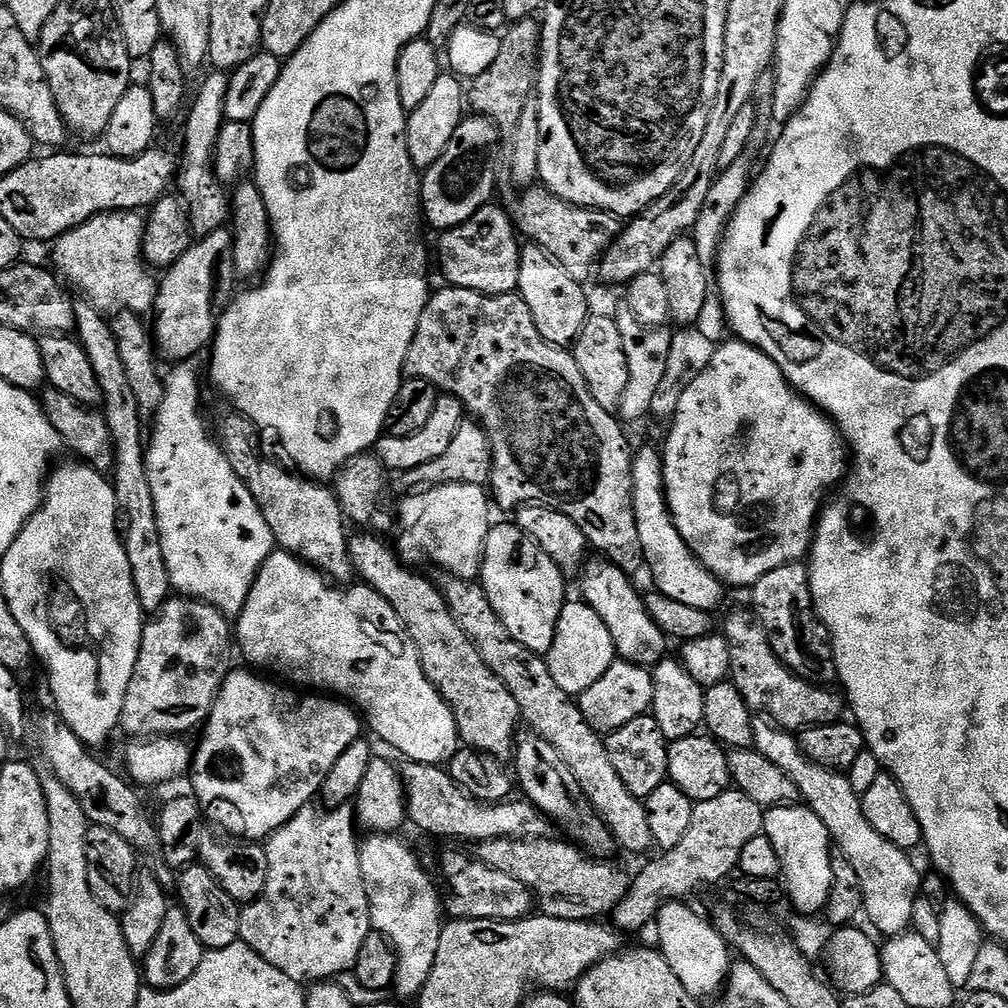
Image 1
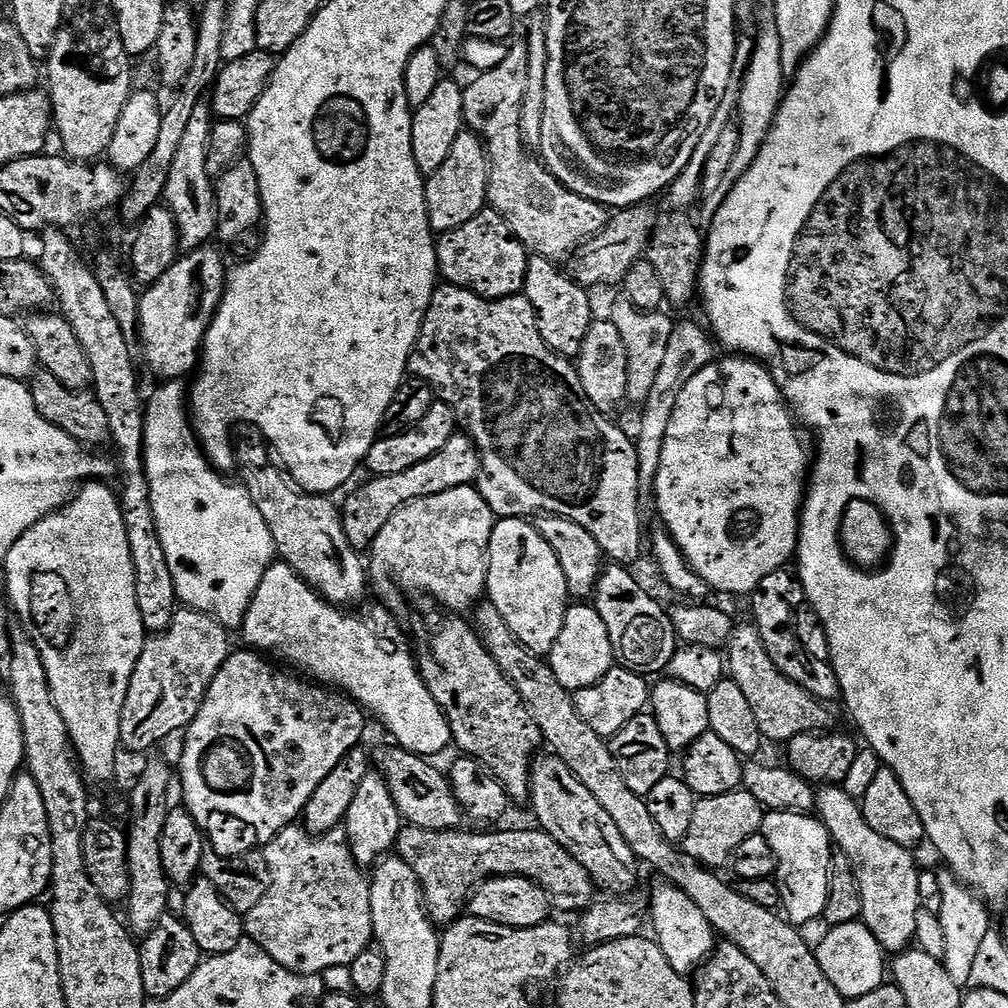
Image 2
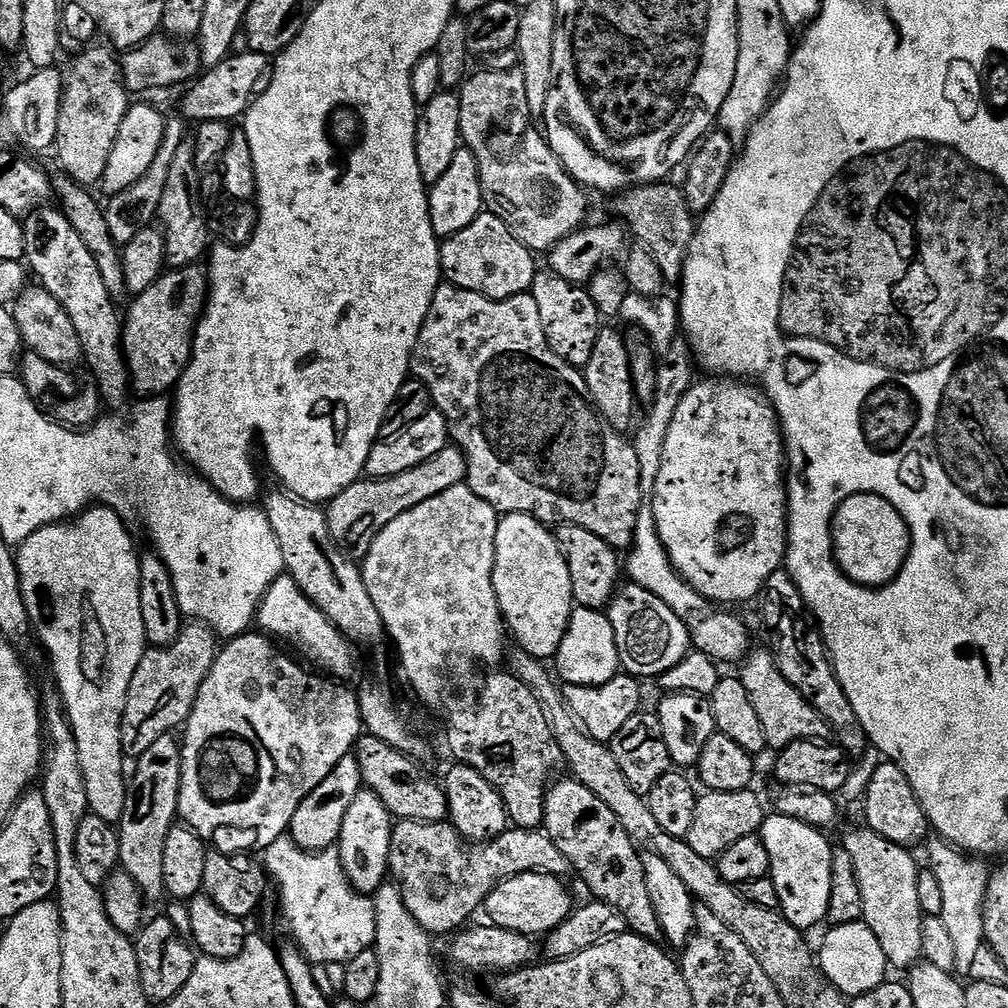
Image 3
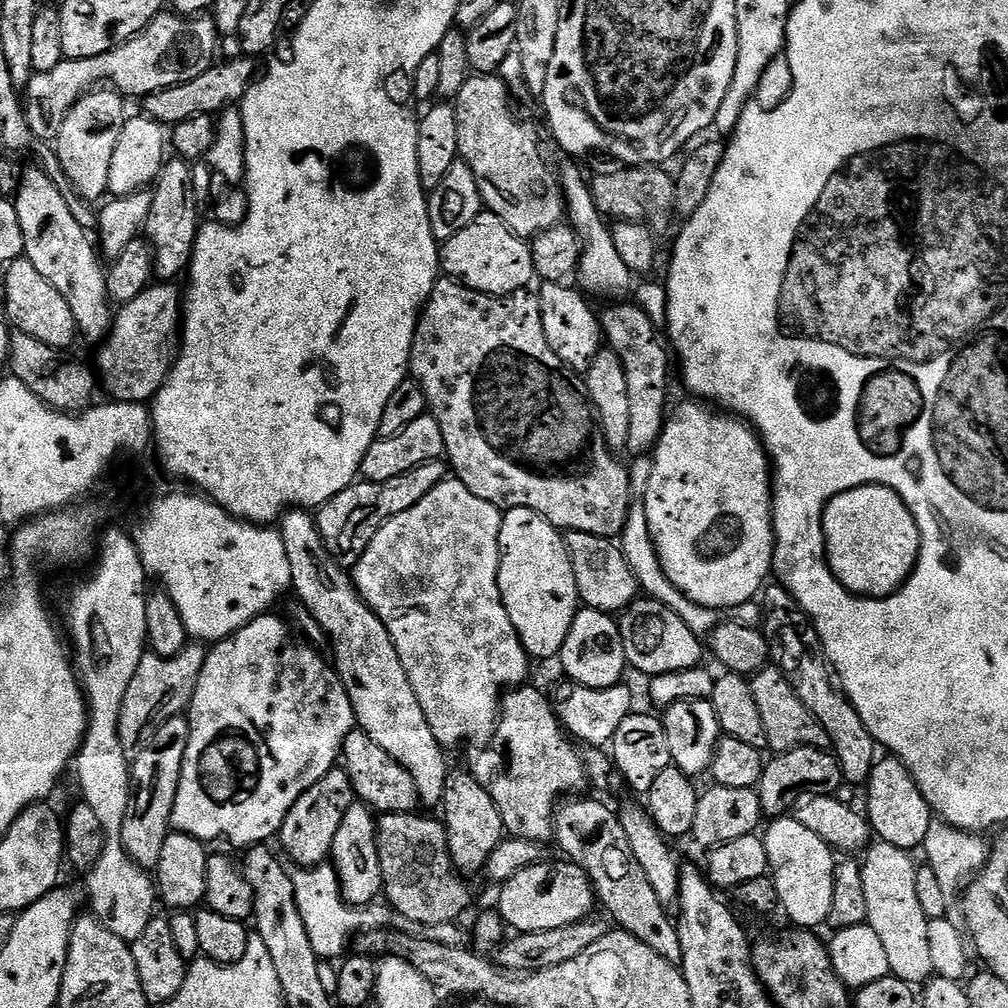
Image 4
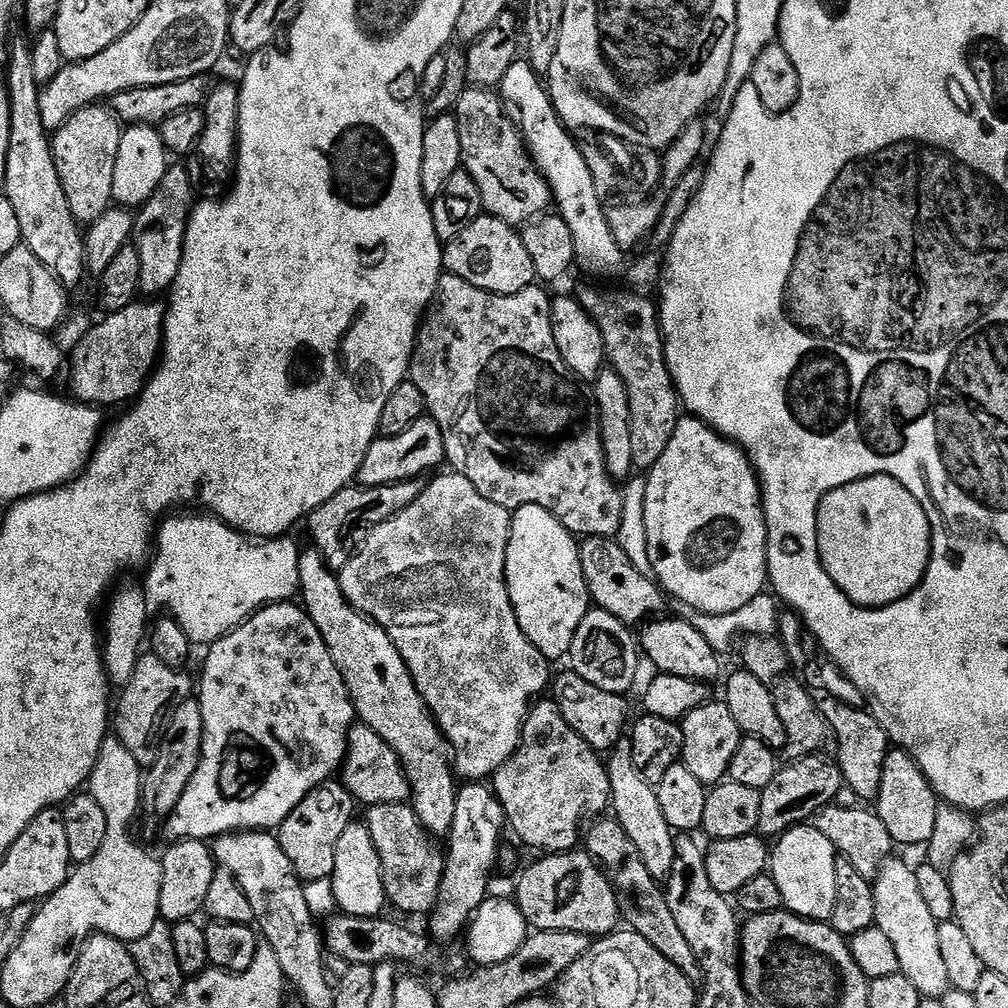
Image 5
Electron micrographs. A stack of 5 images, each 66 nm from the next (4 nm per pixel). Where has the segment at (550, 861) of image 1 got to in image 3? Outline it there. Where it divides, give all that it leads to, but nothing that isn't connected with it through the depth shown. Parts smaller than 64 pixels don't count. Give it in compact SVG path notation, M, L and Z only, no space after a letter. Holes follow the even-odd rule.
M401 820L392 829L388 871L391 879L400 885L406 910L414 914L414 922L418 922L418 926L422 926L422 930L426 930L429 936L439 938L459 933L471 921L468 919L483 909L485 898L502 882L527 872L545 872L564 878L572 872L572 864L544 830L512 826L490 842L469 844L450 822L427 824L421 820Z

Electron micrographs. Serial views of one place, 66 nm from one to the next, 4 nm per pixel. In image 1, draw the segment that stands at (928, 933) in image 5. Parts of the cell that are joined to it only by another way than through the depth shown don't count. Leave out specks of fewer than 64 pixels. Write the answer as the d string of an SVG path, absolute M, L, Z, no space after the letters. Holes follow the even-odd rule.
M767 718L753 719L756 751L761 752L794 786L798 786L800 800L812 812L813 817L826 826L828 836L833 845L854 866L854 874L858 874L858 882L864 895L863 915L881 932L881 937L899 936L909 931L914 914L914 902L918 898L921 887L921 873L916 873L907 851L894 842L886 842L870 822L866 822L866 814L862 810L861 795L854 792L849 777L823 764L814 764L812 759L800 748L799 739L791 732L776 727Z

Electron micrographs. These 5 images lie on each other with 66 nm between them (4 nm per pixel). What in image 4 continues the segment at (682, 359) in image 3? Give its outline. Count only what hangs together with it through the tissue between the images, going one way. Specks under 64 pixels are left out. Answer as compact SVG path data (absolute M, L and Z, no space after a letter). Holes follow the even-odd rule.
M645 454L635 457L631 462L633 463L630 464L632 505L628 508L624 531L618 537L618 543L624 552L626 562L630 566L630 570L634 570L636 580L640 584L640 591L645 597L657 600L662 606L674 610L674 614L678 614L678 618L682 618L682 622L686 622L686 626L690 626L694 635L701 638L707 637L726 620L725 613L718 608L698 606L698 602L686 598L686 594L682 594L682 590L678 590L674 586L674 582L670 582L670 578L666 578L666 570L662 570L660 555L656 553L654 538L650 534L650 522L646 522L646 506L644 505L644 495L647 488L650 487L650 474L654 474L652 456Z

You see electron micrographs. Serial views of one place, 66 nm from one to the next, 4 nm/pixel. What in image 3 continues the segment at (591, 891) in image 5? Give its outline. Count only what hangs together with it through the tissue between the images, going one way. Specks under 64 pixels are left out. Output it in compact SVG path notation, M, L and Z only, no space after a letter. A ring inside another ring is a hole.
M545 872L518 874L502 882L484 900L483 915L488 915L493 925L511 932L521 932L523 936L543 937L555 930L572 914L574 901L568 893L565 881Z

